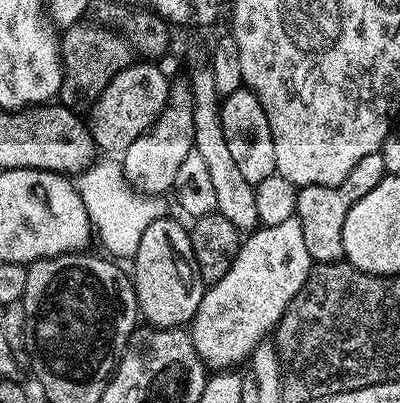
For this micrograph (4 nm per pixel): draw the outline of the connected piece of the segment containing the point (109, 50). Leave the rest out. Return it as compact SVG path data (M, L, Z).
M80 21L62 32L59 58L63 61L63 83L59 87L58 102L72 109L90 108L95 99L113 81L121 69L130 67L133 50L117 30L100 26L95 21Z

